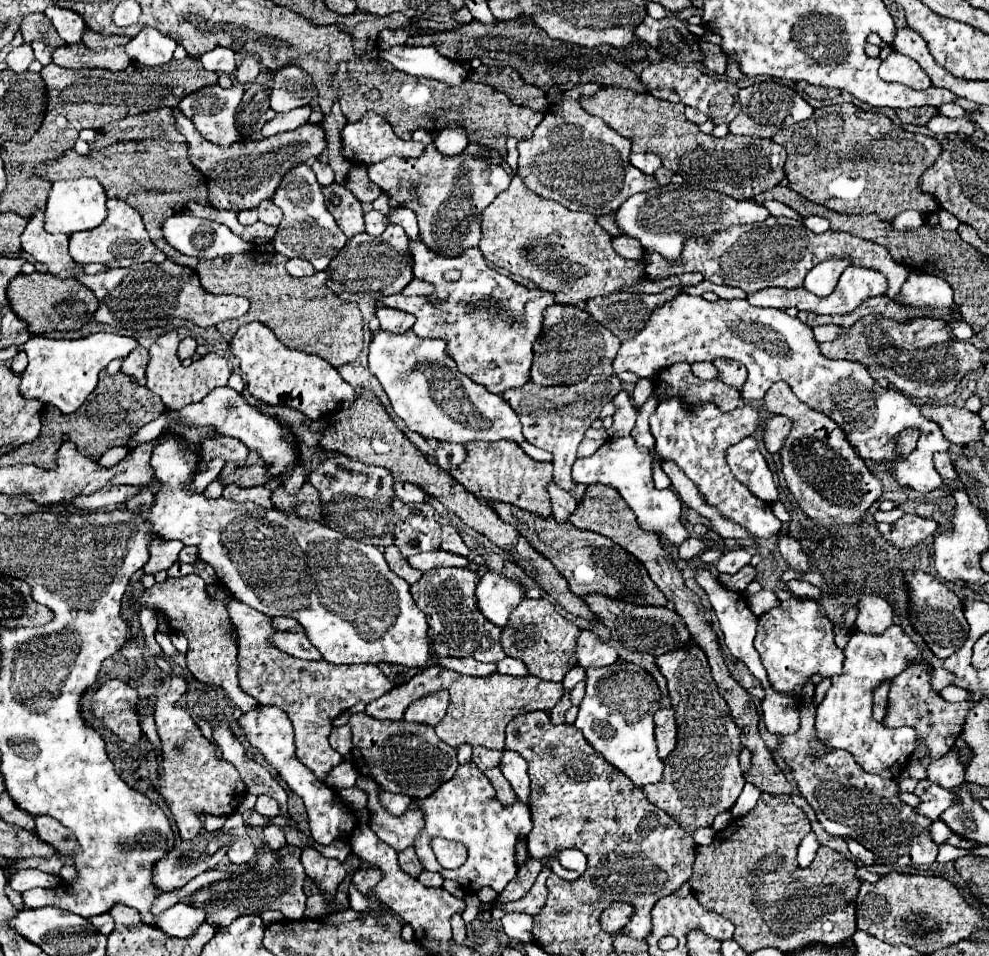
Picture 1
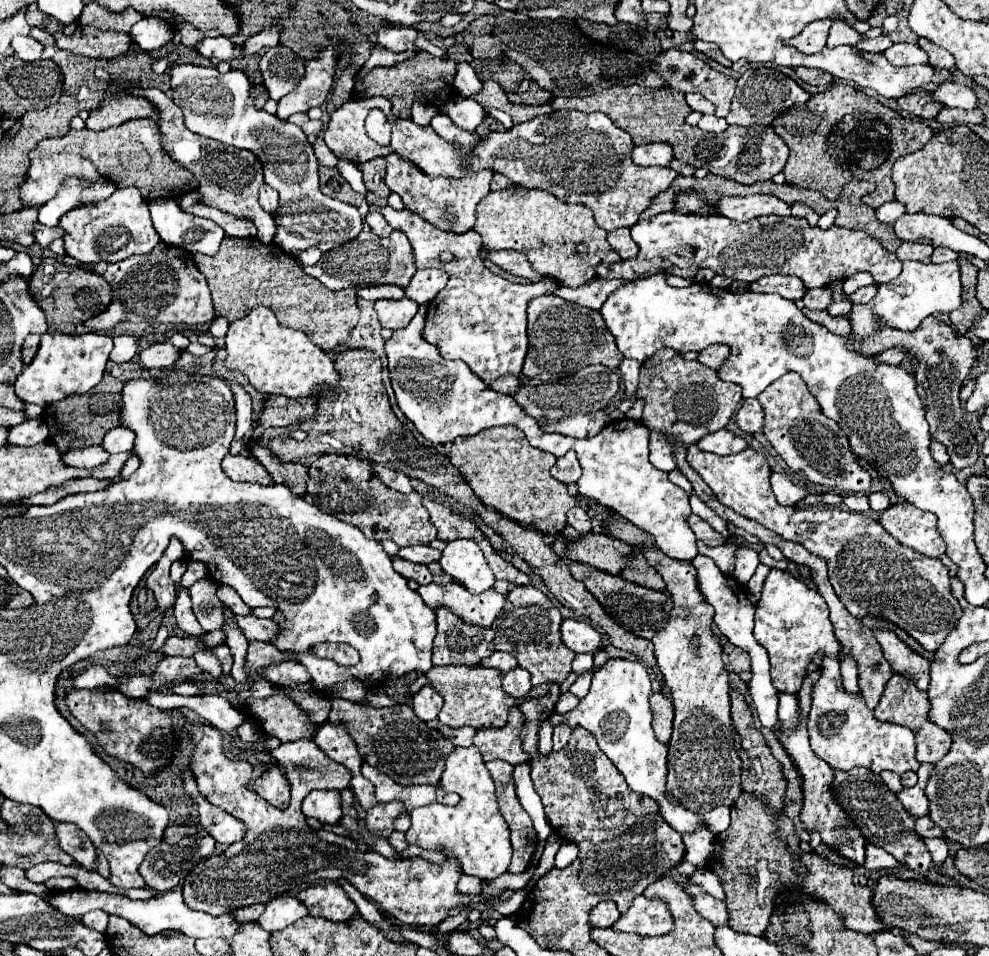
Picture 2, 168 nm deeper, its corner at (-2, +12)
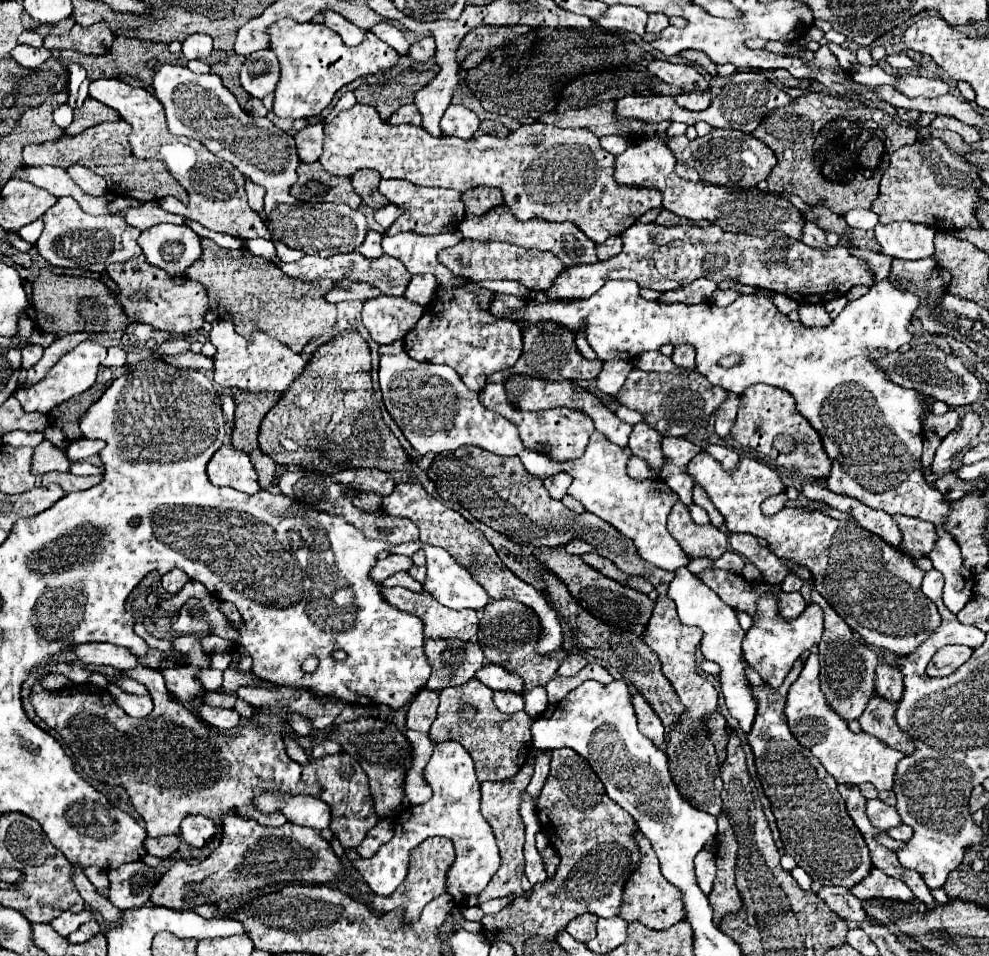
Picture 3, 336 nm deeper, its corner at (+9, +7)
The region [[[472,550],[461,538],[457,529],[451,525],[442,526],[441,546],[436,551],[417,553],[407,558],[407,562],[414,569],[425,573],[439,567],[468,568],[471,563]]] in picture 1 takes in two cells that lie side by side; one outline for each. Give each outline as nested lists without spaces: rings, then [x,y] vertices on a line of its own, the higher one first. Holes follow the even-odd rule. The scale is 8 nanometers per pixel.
[[[451,525],[442,526],[442,539],[441,549],[444,551],[450,551],[451,553],[457,553],[457,555],[464,555],[467,558],[471,558],[472,550],[468,547],[468,544],[461,538],[457,529]]]
[[[441,548],[436,549],[436,551],[417,553],[417,555],[412,555],[407,558],[409,565],[422,573],[439,567],[468,568],[471,565],[469,560],[470,558],[464,555],[457,555],[457,553],[444,551],[444,549]]]

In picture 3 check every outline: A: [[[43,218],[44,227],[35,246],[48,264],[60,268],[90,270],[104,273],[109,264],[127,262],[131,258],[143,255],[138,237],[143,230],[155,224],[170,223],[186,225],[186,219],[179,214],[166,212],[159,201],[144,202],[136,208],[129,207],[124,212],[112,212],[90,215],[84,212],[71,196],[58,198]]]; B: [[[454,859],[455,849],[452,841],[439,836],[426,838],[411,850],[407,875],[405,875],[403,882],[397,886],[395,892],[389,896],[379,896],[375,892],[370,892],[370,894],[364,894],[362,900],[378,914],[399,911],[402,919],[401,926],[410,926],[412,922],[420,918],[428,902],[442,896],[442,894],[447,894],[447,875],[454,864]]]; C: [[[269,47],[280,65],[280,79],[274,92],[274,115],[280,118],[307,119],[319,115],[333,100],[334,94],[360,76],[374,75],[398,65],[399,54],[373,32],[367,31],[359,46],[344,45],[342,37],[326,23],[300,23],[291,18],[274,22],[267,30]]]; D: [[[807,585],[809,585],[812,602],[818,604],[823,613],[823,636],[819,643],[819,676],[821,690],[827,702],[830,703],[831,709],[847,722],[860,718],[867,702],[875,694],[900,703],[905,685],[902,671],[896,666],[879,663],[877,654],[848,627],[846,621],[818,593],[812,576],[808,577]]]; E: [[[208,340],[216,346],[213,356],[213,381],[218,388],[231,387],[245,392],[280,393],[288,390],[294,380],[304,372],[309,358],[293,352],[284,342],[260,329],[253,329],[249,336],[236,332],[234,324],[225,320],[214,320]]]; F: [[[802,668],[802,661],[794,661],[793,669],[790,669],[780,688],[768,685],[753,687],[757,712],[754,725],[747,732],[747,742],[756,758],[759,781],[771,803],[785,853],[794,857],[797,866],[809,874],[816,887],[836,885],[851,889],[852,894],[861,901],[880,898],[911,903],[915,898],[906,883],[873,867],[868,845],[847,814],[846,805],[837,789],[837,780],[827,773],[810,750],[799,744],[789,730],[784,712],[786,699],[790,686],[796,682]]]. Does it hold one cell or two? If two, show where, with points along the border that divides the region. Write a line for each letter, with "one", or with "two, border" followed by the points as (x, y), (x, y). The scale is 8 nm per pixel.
A: two, border (124, 212), (125, 221), (142, 230)
B: one
C: one
D: two, border (878, 662), (874, 671), (875, 693)
E: one
F: two, border (873, 867), (861, 880), (850, 888)

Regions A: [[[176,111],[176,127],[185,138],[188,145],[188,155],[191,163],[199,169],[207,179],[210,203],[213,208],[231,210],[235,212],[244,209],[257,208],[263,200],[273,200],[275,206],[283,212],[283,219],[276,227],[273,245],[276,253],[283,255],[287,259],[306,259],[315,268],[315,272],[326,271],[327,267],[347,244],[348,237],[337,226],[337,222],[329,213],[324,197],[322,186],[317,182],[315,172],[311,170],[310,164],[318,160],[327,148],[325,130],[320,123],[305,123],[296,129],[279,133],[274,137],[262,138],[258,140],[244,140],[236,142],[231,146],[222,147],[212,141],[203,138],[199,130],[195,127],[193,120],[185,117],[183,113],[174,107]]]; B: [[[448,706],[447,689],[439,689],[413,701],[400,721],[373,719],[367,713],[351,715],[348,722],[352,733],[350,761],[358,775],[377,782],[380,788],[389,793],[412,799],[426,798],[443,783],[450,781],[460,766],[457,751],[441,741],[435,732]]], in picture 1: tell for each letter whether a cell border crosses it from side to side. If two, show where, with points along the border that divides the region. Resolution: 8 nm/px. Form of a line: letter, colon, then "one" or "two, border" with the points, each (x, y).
A: two, border (309, 164), (303, 162), (293, 168), (280, 181), (272, 199)
B: two, border (402, 720), (423, 722), (435, 726)

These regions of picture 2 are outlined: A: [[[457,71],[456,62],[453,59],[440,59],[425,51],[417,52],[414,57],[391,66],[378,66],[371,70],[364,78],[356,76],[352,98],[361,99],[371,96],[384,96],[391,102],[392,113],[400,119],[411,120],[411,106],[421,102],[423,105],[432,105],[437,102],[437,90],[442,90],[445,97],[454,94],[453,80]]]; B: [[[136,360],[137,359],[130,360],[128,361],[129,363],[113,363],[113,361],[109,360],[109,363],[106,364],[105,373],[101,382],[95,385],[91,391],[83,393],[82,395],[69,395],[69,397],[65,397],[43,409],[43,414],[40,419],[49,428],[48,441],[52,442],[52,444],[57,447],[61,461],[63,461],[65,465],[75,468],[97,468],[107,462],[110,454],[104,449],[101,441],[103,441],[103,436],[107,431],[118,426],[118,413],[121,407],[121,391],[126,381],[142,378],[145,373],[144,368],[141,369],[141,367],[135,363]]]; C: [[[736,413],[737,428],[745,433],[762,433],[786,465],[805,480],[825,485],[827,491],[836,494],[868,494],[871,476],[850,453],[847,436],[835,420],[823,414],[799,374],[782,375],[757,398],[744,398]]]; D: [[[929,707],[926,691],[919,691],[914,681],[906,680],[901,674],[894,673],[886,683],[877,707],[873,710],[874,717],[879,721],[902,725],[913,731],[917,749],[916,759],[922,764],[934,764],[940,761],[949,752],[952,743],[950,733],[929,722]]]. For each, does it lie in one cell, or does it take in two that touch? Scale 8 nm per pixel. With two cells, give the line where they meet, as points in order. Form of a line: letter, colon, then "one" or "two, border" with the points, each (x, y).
A: one
B: two, border (100, 444), (69, 448), (60, 454)
C: two, border (757, 398), (756, 400), (763, 414), (761, 422), (762, 432)
D: one

